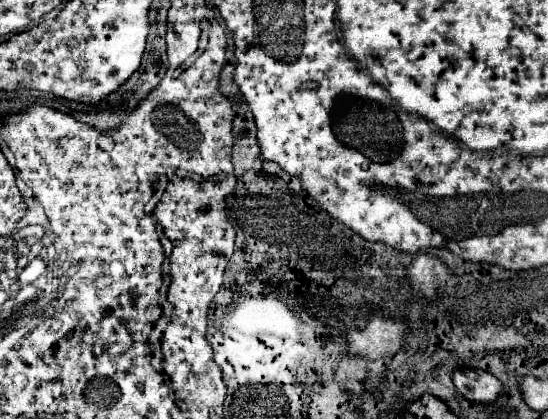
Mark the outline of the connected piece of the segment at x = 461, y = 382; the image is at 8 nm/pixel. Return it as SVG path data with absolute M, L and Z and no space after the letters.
M458 369L454 373L454 385L466 399L478 403L494 403L504 395L500 379L482 369Z

